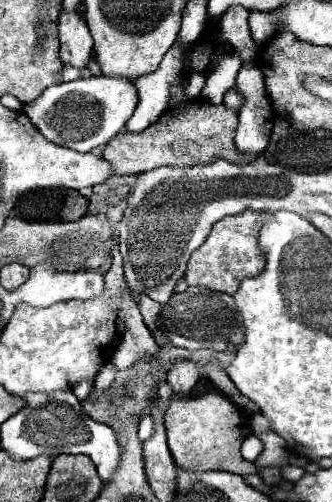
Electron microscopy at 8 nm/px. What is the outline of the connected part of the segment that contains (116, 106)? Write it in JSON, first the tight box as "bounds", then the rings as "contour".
{"bounds":[24,74,138,152],"contour":[[[100,74],[92,78],[54,84],[46,88],[36,102],[26,104],[24,112],[50,142],[72,148],[76,152],[90,152],[96,146],[104,146],[124,130],[130,114],[134,114],[136,110],[136,104],[138,90],[134,86],[134,80]]]}

